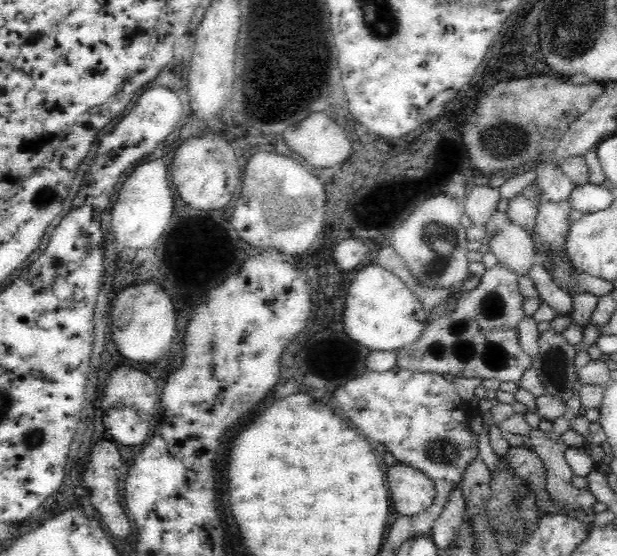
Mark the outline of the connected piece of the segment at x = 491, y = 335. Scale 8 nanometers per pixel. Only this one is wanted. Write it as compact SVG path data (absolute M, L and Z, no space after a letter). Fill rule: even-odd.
M499 264L487 268L478 286L460 295L451 312L429 321L415 342L397 350L397 366L411 371L449 373L454 377L476 376L481 379L497 378L501 382L509 382L509 380L517 382L523 376L523 372L531 367L532 360L532 357L520 347L518 341L518 324L524 317L523 300L524 297L517 285L517 275L511 272L511 269Z

